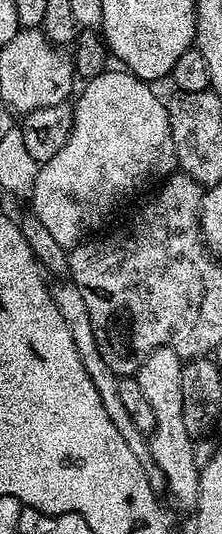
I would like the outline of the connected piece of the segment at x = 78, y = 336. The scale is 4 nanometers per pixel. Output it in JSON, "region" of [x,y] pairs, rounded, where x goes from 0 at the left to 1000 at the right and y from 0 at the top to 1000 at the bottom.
{"region":[[[266,530],[234,539],[230,551],[257,567],[257,579],[275,582],[275,597],[293,597],[293,612],[311,612],[311,627],[329,627],[329,642],[347,648],[347,661],[365,665],[365,680],[383,695],[401,695],[401,710],[419,710],[419,725],[437,725],[437,740],[455,740],[455,755],[473,755],[473,770],[486,772],[491,785],[509,785],[509,800],[545,807],[545,822],[563,822],[563,830],[581,830],[581,845],[617,852],[635,875],[662,884],[671,904],[703,912],[730,910],[734,884],[698,873],[667,820],[635,807],[617,807],[617,792],[599,792],[599,785],[581,785],[581,770],[563,770],[563,755],[545,749],[536,723],[545,708],[509,695],[491,695],[473,672],[455,672],[455,657],[437,657],[419,605],[401,605],[401,581],[383,575],[383,560],[365,560],[365,545],[347,545],[347,537],[315,530]]]}

